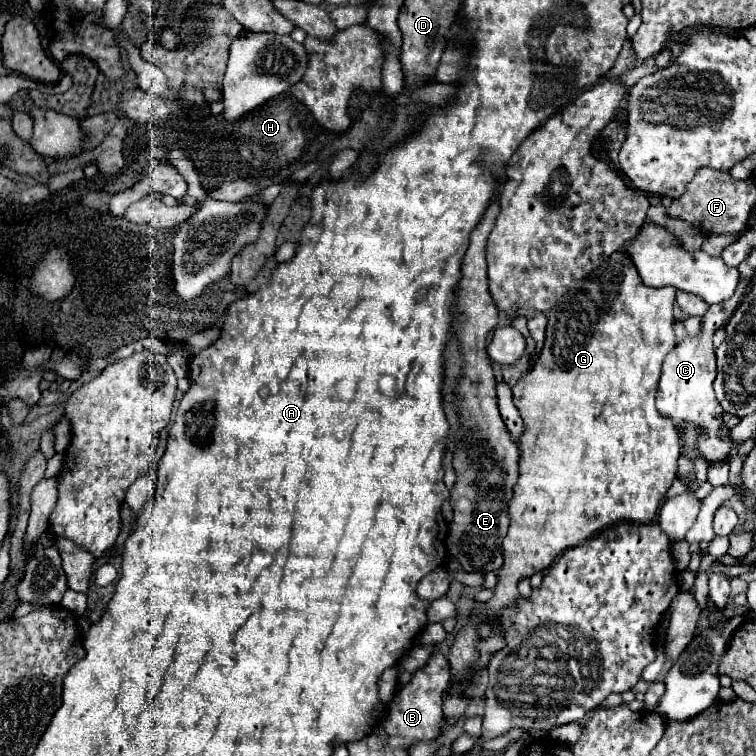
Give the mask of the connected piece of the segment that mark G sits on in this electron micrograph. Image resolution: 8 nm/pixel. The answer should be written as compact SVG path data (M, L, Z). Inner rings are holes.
M614 252L608 258L608 268L596 268L586 280L576 282L576 286L572 286L572 290L568 290L568 294L564 294L564 298L560 298L560 302L556 302L556 306L548 312L548 328L546 328L544 350L538 356L538 360L534 362L532 370L526 376L522 376L520 382L512 388L514 404L516 404L516 408L520 412L520 418L524 420L524 430L522 430L522 436L518 440L518 444L520 444L518 480L514 484L514 496L512 496L510 506L508 506L510 528L508 528L508 536L502 542L504 564L502 564L502 568L498 572L498 584L494 588L494 596L492 596L492 600L486 602L486 616L488 616L488 624L492 626L492 634L488 638L480 638L480 642L476 646L478 652L480 652L480 658L472 666L470 680L474 680L482 670L488 668L488 662L490 662L492 654L496 654L498 650L502 650L506 646L504 628L502 628L500 618L502 618L504 608L516 606L516 602L520 598L520 592L518 592L518 582L520 580L532 578L536 572L542 572L564 550L568 550L572 546L578 546L586 538L592 538L600 530L606 530L610 524L616 524L616 522L652 522L654 520L654 516L656 516L668 488L672 486L672 482L676 478L678 458L680 458L678 432L672 426L672 420L660 418L660 412L656 410L656 388L658 388L658 380L660 380L660 372L662 372L662 362L664 362L666 354L676 346L674 322L672 322L674 298L676 298L674 288L668 288L668 286L666 288L648 288L648 286L644 286L640 276L636 274L636 268L630 262L628 254L626 252Z

